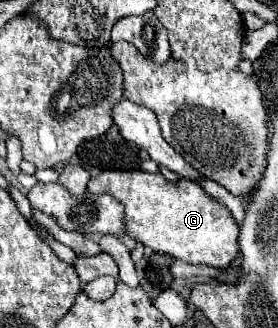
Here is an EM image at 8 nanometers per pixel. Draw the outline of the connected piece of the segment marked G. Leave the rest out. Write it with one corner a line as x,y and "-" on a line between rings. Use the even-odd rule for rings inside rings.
105,170
89,180
87,190
115,196
125,206
127,234
155,252
169,254
187,264
205,264
213,268
227,268
239,254
239,226
233,214
191,180
167,182
159,172

